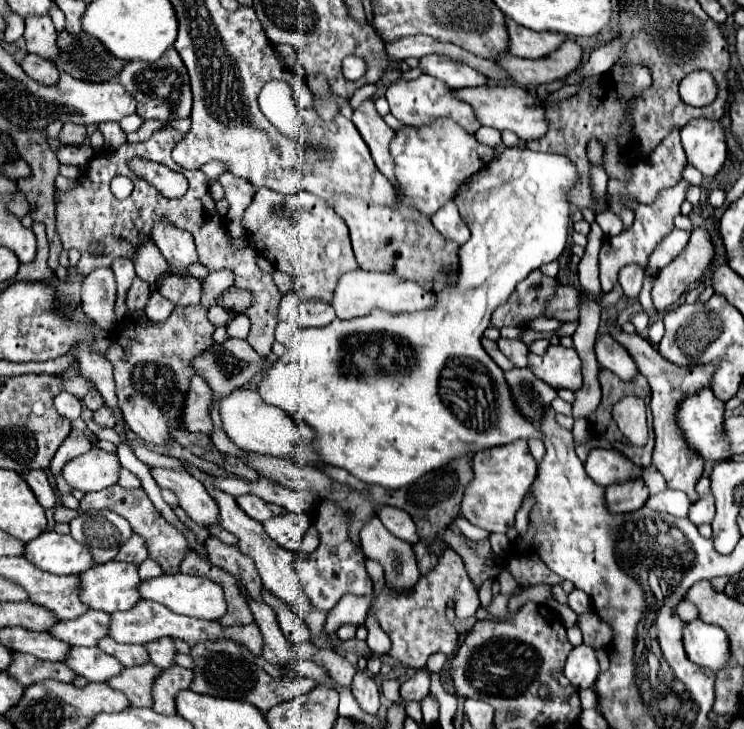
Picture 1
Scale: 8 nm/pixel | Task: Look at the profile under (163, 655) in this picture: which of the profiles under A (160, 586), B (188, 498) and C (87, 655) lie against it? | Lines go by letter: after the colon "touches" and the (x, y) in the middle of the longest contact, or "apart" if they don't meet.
A: apart
B: apart
C: apart

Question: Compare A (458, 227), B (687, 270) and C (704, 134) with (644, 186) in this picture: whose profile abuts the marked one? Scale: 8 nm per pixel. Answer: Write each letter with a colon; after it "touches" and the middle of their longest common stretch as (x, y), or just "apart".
A: apart
B: apart
C: touches (682, 146)

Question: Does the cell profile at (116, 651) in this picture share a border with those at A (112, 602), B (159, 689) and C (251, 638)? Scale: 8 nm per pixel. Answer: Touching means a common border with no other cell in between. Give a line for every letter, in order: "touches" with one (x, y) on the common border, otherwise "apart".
A: apart
B: apart
C: touches (123, 642)

